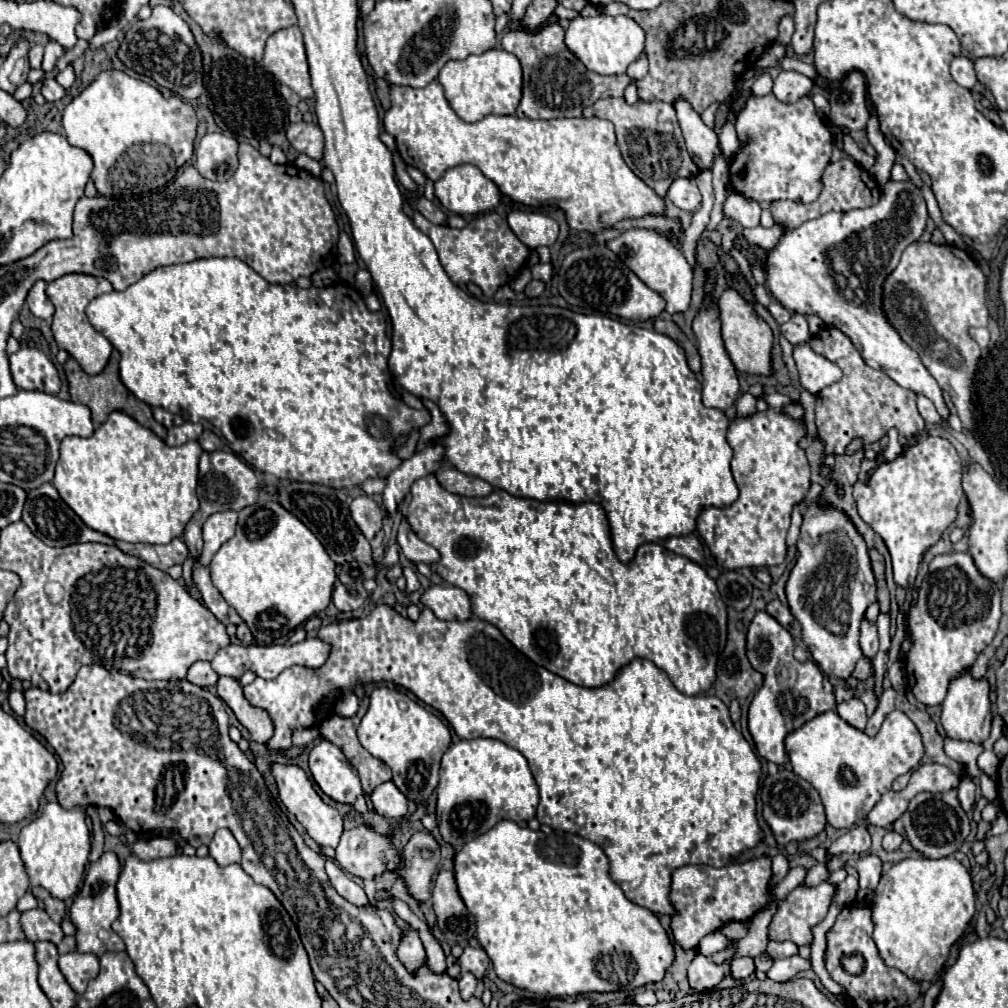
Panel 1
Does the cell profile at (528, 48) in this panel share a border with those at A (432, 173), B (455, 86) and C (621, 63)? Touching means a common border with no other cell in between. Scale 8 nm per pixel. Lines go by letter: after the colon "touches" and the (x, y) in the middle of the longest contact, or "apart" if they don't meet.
A: touches (547, 119)
B: touches (520, 72)
C: touches (583, 63)

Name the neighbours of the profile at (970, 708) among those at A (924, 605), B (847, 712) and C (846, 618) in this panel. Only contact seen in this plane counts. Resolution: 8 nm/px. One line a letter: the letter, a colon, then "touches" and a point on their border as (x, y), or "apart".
A: touches (950, 683)
B: apart
C: apart

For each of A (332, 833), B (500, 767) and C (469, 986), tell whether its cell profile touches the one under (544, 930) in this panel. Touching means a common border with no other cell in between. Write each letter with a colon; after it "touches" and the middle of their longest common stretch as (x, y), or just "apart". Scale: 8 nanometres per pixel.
A: apart
B: touches (487, 831)
C: apart

